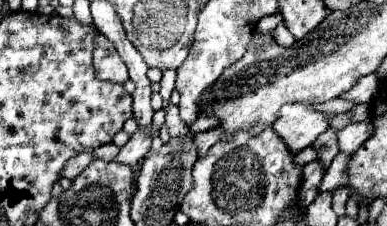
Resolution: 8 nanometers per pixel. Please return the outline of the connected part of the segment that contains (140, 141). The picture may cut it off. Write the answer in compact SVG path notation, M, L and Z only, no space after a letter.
M155 126L151 130L151 136L139 136L139 130L129 138L129 142L119 150L119 154L113 158L115 162L121 162L121 164L127 164L127 166L137 166L145 154L149 152L151 148L151 140L153 140L153 132L155 132Z

